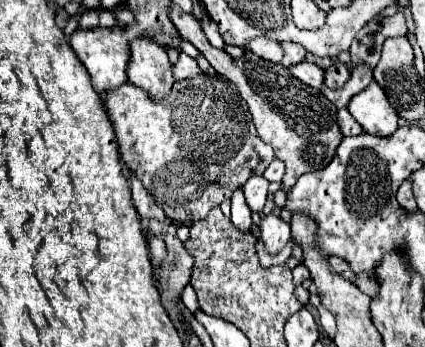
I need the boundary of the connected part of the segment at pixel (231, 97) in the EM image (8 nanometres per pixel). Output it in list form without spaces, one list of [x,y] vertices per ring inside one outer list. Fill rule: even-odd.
[[[198,74],[194,78],[176,82],[170,94],[164,96],[164,100],[158,104],[154,104],[146,92],[126,82],[106,92],[106,112],[118,138],[122,162],[130,172],[136,174],[136,178],[174,222],[192,224],[206,218],[214,206],[230,200],[248,178],[264,174],[268,164],[274,160],[274,150],[258,136],[246,102],[238,94],[238,88],[234,88],[234,84],[230,84],[230,80],[224,76],[210,78],[208,74]]]

